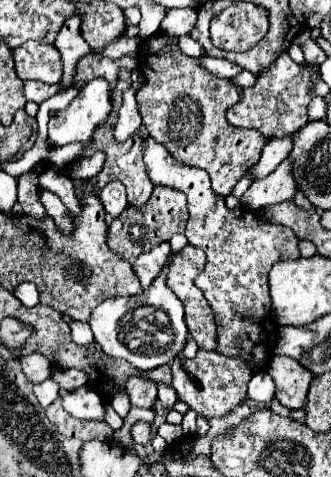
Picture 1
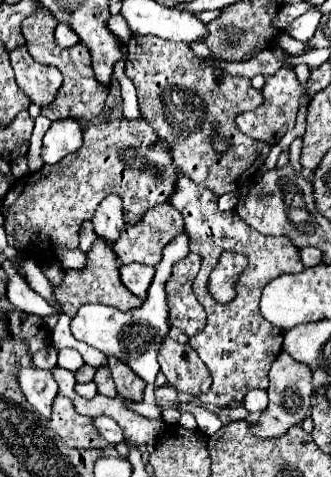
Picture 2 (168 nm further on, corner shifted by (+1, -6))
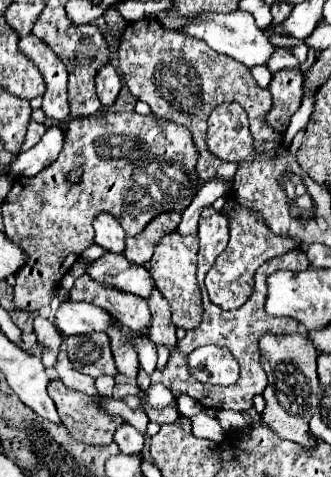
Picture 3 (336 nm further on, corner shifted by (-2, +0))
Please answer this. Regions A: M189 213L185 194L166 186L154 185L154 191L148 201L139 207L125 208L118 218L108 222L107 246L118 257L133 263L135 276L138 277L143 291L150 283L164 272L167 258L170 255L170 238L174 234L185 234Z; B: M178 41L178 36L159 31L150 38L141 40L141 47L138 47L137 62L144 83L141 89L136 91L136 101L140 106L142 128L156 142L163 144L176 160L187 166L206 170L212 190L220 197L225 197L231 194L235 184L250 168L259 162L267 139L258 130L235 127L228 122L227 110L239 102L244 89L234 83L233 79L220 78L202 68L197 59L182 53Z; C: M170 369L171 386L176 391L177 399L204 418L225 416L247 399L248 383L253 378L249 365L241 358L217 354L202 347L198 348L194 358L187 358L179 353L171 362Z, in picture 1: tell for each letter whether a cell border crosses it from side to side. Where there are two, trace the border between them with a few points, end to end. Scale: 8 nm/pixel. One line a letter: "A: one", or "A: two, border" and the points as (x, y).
A: two, border (168, 242), (163, 241), (150, 250), (140, 253), (133, 262)
B: one
C: one

